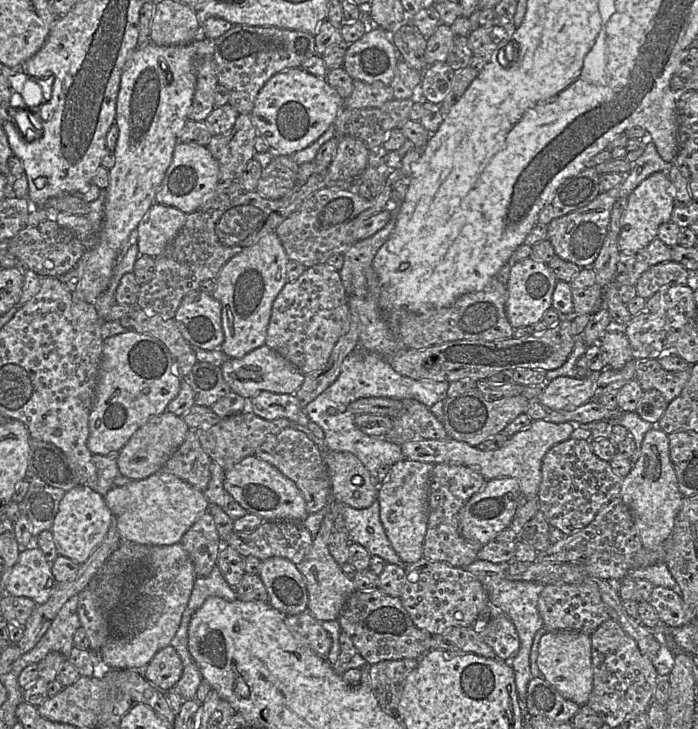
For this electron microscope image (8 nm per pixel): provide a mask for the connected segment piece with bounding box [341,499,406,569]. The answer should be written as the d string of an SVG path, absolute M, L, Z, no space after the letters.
M379 501L365 509L344 505L341 508L350 543L358 543L372 556L381 557L386 563L406 569L406 563L392 547L380 520Z

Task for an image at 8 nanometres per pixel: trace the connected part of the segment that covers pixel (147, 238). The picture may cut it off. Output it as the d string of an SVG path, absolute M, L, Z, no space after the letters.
M154 203L137 227L140 255L160 255L183 228L187 214L176 207Z

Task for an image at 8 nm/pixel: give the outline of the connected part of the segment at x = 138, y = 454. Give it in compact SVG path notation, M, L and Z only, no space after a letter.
M169 411L152 417L132 435L119 452L118 468L120 474L131 480L142 480L159 472L185 441L189 430L190 428L182 416Z

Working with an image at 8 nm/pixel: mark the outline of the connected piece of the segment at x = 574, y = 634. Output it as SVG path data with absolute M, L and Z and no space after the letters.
M575 630L546 632L539 643L537 664L543 678L564 698L579 706L588 703L593 689L590 635Z

